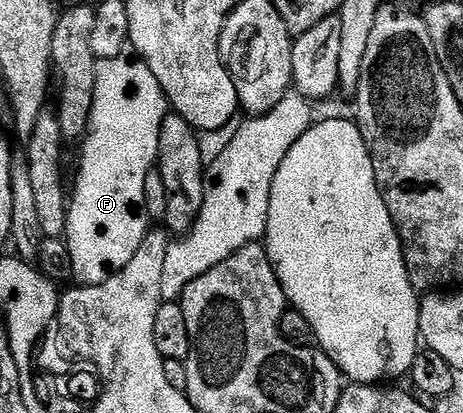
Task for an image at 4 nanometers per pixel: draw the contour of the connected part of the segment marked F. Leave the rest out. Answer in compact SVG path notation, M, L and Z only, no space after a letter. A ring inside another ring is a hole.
M125 55L123 57L115 57L109 61L100 61L99 64L97 64L92 114L88 120L88 132L82 141L82 144L84 144L84 154L80 157L80 178L76 181L76 190L73 188L70 193L68 228L66 230L66 242L70 255L73 257L72 276L81 286L97 285L106 279L110 279L118 271L122 271L122 267L126 267L126 263L130 263L130 259L134 259L134 251L138 251L142 239L148 234L150 220L144 209L145 180L146 175L150 174L152 168L157 164L160 128L169 112L170 106L168 99L158 83L158 79L154 79L154 71L150 71L150 67L145 61L141 61L140 58L135 55Z

